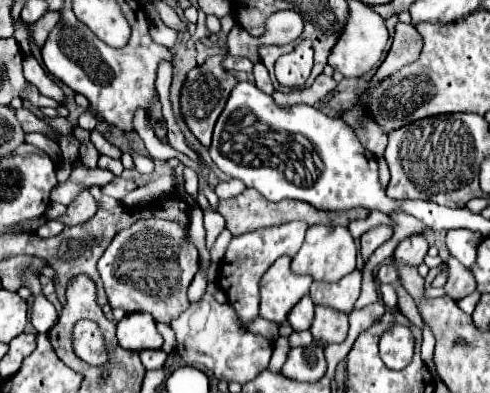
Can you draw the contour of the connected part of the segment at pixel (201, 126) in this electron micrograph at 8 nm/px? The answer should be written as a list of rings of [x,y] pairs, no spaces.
[[[214,55],[214,57],[208,57],[202,65],[190,69],[186,73],[186,81],[184,81],[182,89],[180,89],[180,111],[182,111],[182,117],[184,117],[186,125],[188,125],[188,129],[194,133],[194,137],[204,147],[210,147],[214,123],[216,123],[218,115],[222,113],[232,87],[238,83],[236,77],[222,67],[222,61],[224,61],[224,55]]]

